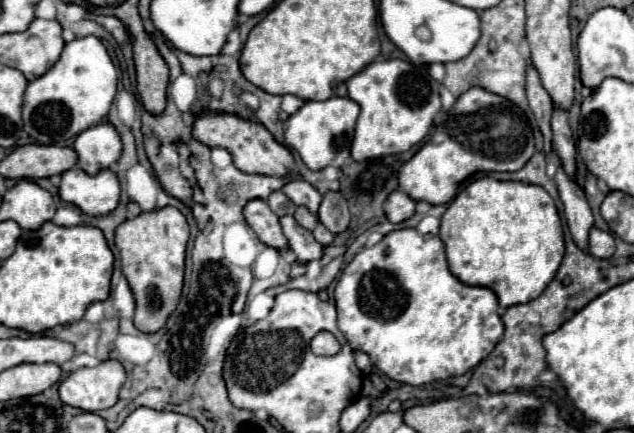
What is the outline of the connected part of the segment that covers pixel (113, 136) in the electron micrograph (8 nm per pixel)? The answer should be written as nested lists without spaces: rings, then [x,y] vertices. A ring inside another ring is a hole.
[[[104,122],[84,130],[76,138],[74,150],[78,152],[78,166],[94,176],[110,164],[118,162],[122,156],[122,140],[118,130]]]

